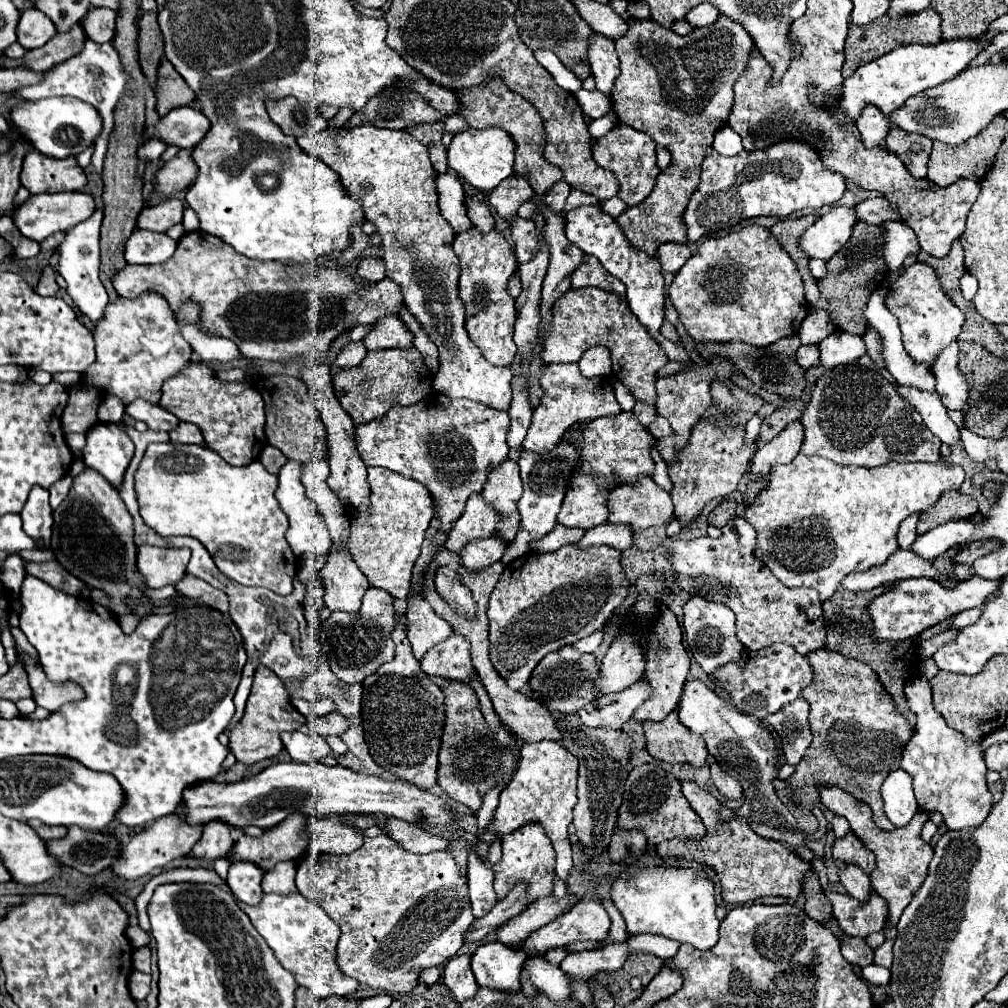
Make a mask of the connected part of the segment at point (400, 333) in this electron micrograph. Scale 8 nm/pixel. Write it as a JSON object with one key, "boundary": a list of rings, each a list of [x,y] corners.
{"boundary":[[[399,317],[379,319],[375,329],[363,339],[367,349],[383,351],[383,349],[411,349],[413,347],[413,333]]]}

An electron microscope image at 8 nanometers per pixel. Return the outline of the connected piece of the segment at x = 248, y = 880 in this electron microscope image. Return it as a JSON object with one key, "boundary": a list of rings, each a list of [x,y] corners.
{"boundary":[[[235,861],[229,867],[227,883],[239,901],[247,905],[257,905],[263,895],[263,889],[261,889],[263,875],[265,871],[259,865],[251,861]]]}

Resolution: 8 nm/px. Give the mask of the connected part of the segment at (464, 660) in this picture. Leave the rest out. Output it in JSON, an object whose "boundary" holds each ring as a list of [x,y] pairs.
{"boundary":[[[451,635],[431,647],[421,659],[421,669],[431,677],[445,677],[461,683],[469,683],[475,677],[469,645],[459,635]]]}

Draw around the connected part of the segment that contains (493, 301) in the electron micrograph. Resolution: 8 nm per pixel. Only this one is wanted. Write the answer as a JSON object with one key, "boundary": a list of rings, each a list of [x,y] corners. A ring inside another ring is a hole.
{"boundary":[[[477,229],[457,233],[453,241],[453,249],[461,265],[459,297],[465,303],[465,311],[467,311],[467,323],[465,323],[467,333],[491,365],[509,367],[517,353],[517,347],[513,343],[515,299],[509,297],[507,293],[507,281],[517,271],[515,253],[497,229],[493,229],[487,235],[479,233]]]}

